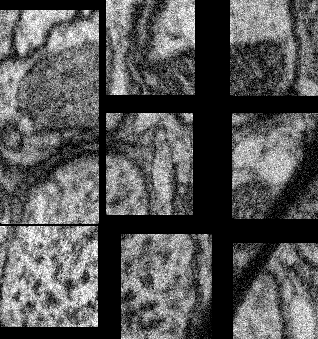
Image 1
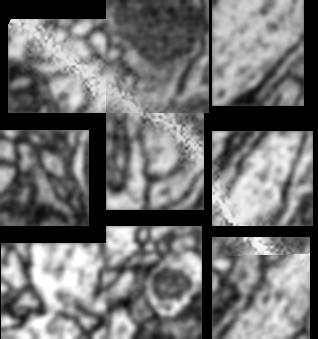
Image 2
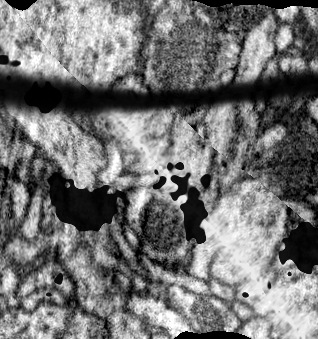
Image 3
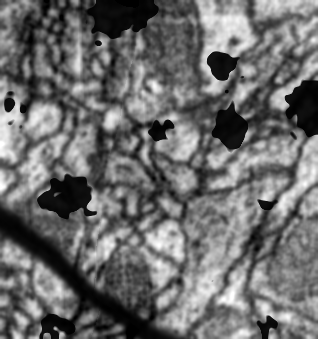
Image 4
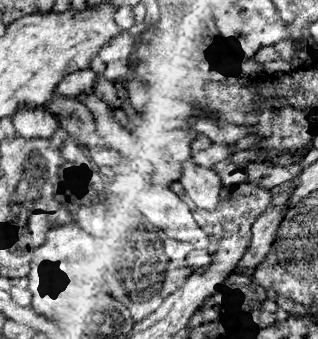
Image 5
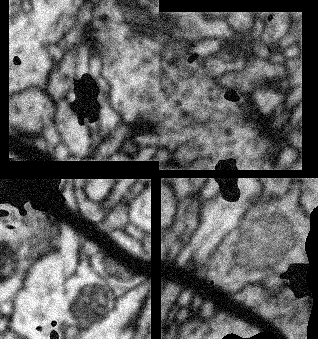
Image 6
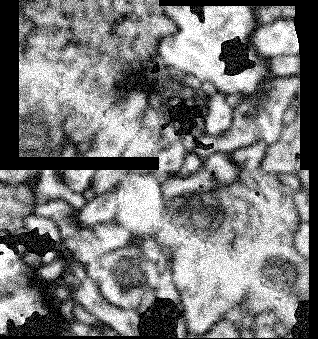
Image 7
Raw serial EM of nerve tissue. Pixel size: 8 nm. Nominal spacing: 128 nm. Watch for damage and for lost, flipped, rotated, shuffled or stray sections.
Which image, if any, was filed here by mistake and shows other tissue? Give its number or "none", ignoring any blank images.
1

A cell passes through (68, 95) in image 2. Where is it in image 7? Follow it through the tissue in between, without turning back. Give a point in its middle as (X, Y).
(219, 118)

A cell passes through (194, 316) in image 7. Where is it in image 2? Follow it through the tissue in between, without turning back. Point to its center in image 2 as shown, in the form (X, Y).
(65, 260)

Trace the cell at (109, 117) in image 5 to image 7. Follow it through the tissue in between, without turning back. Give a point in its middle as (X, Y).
(166, 162)

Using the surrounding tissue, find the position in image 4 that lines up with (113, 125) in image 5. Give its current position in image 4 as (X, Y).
(93, 165)

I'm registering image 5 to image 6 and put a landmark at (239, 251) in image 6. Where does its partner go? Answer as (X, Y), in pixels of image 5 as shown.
(287, 250)

